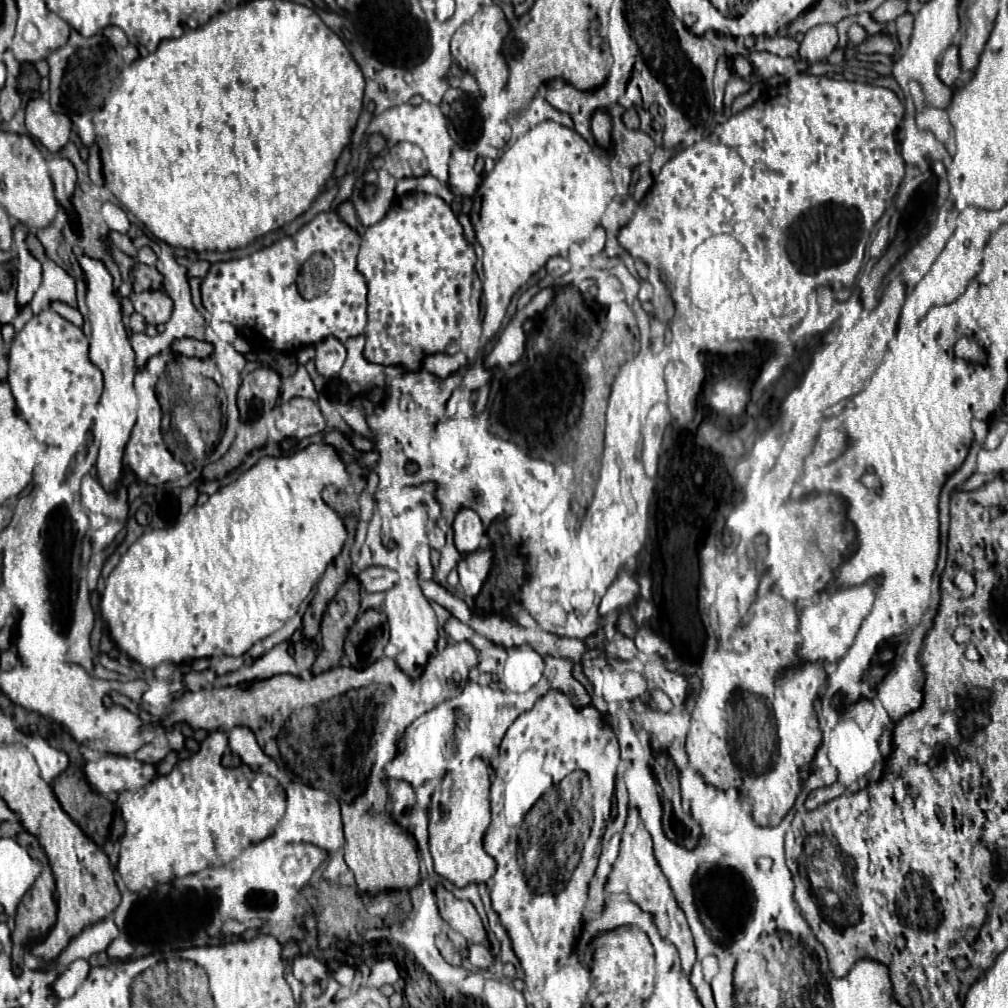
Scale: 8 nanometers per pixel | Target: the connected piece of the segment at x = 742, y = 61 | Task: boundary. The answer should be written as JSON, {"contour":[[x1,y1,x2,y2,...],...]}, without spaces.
{"contour":[[734,57,734,61,732,61,732,73,734,75,742,75,742,79,750,77,752,75,750,61,746,57]]}

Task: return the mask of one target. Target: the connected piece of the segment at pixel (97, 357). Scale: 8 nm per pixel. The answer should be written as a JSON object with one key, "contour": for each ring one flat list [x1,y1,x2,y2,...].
{"contour":[[74,247,74,255,84,271,86,277,86,303,90,309,90,325,92,325,92,337,90,337,90,361,102,371,104,375,104,391,100,397,98,413,96,413,96,425,102,433,100,441,100,455,98,455,98,479,104,489,114,489,118,485,118,479,122,475,122,455,126,441,130,439,132,425,136,421,136,409,138,399,134,391,134,375,136,375,136,363,134,363,134,351,130,347,130,339,126,333,126,327,122,323,122,307,120,299,114,293,112,275,104,261,88,257,82,247]]}

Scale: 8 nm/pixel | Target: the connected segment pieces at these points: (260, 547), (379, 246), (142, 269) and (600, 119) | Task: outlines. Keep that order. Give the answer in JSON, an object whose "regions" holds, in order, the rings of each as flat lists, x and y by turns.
{"regions":[[[312,443,312,445,296,451,290,457,270,457,270,455,262,457,254,467,244,471,236,481,220,487,214,495,210,495,204,505,198,505,198,507,194,505,176,525,166,527,166,529,152,529,152,531,146,531,144,535,140,535,136,539,136,543,132,543,130,549,122,555,120,563,114,567,114,571,108,575,106,589,104,589,102,601,100,601,102,619,108,625,108,633,110,633,112,641,116,641,114,645,120,651,124,651,130,659,138,661,144,667,154,669,166,661,168,663,192,663,194,659,204,659,204,657,208,657,208,659,222,657,222,655,240,657,254,643,258,643,264,637,270,637,274,631,282,629,284,623,298,613,300,603,308,597,308,593,318,583,318,579,322,577,326,567,340,555,340,551,346,543,348,529,346,529,342,517,322,501,322,489,326,485,348,485,348,481,350,481,350,475,348,475,346,463,338,455,338,451,326,443]],[[406,193,394,199,390,213,362,235,358,269,368,281,368,325,366,359,382,365,400,363,408,369,420,369,418,361,426,353,458,351,460,329,472,313,470,293,476,253,464,237,454,211,438,195]],[[136,263,134,273,132,273,132,285,134,285,136,293,146,291,146,289,160,289,162,287,162,275,158,273,156,267]],[[596,111,592,115,592,133,600,147,610,149,610,117,604,111]]]}

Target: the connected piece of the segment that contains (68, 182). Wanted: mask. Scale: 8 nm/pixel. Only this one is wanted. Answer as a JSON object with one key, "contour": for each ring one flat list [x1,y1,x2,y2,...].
{"contour":[[58,155,54,159,50,159,48,165,50,165,50,175,52,175,52,183,54,183,58,201,64,207,68,207,68,199,78,185,78,173,68,159,58,157]]}

